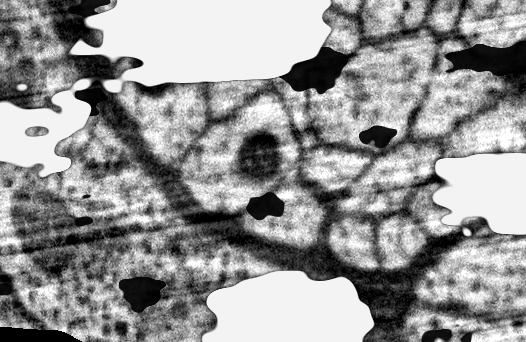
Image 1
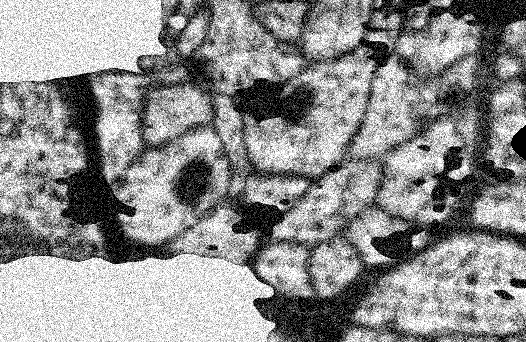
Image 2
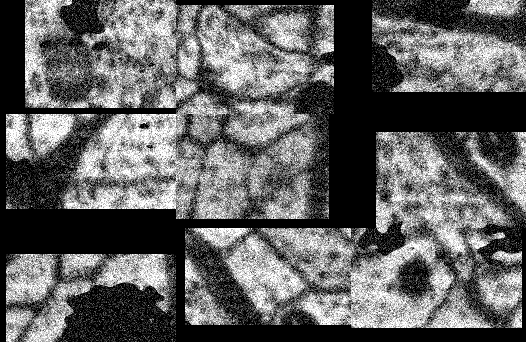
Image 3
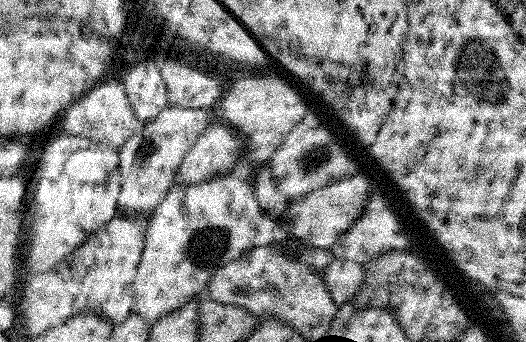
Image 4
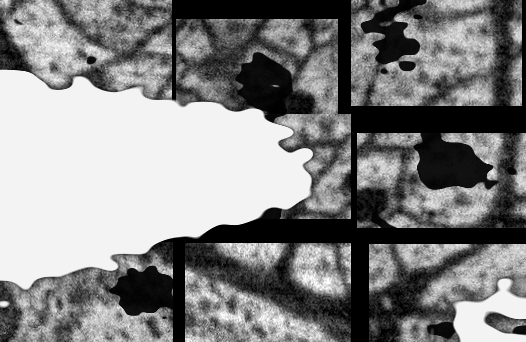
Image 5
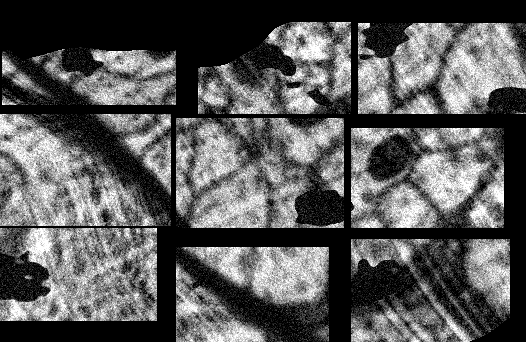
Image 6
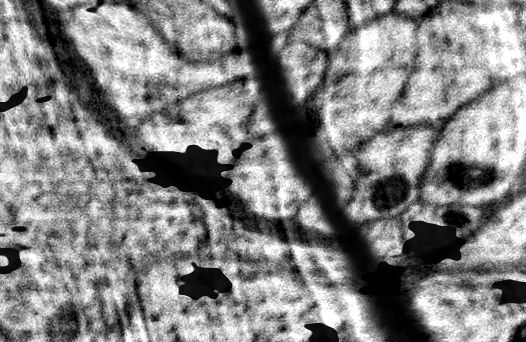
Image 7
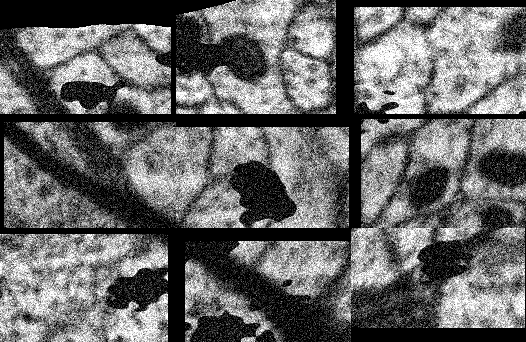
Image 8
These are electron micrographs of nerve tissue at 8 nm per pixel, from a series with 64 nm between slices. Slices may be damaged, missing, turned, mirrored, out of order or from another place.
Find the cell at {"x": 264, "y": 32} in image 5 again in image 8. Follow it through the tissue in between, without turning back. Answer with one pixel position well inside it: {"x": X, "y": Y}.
{"x": 310, "y": 35}

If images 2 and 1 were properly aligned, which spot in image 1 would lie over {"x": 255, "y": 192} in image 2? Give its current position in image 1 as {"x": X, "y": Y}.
{"x": 325, "y": 163}

